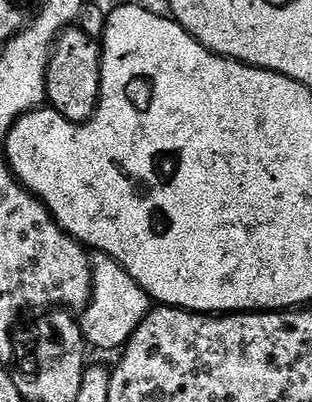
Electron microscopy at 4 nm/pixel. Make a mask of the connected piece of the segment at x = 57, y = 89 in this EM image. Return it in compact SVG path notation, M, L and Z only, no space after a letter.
M79 25L60 32L48 56L46 73L46 99L51 110L66 117L71 123L85 123L95 113L100 100L103 56L101 44L88 36Z

